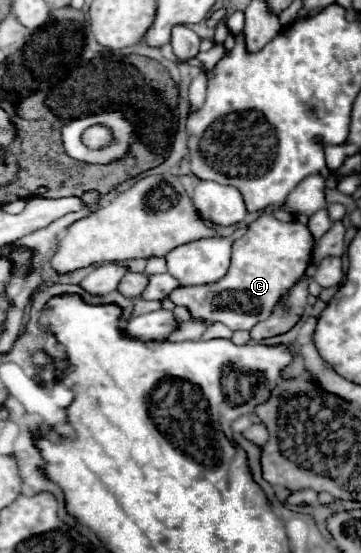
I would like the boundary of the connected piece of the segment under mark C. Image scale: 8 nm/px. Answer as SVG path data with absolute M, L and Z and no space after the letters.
M260 214L246 226L246 234L232 242L232 262L226 276L212 284L200 286L178 286L172 290L170 300L176 306L184 306L190 312L190 320L178 320L178 330L164 338L168 342L200 340L208 324L222 322L230 330L250 330L254 324L266 320L278 300L286 296L292 286L304 276L310 262L312 236L300 222L280 222L270 214Z

